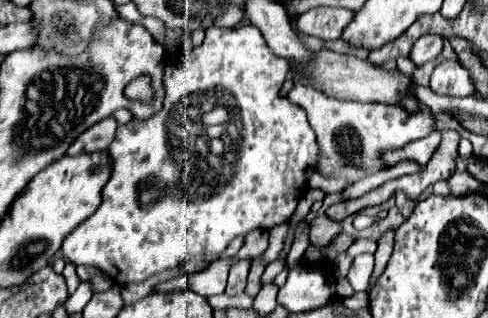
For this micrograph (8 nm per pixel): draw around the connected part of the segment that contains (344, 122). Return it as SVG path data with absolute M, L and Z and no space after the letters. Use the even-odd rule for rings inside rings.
M294 74L294 88L288 92L292 104L300 106L308 114L308 122L316 132L320 144L320 172L328 178L346 178L350 184L358 182L380 170L380 152L398 150L406 144L428 136L434 130L430 108L422 108L418 114L408 114L400 106L362 104L354 100L336 100L326 96L320 88L302 82L302 74Z

